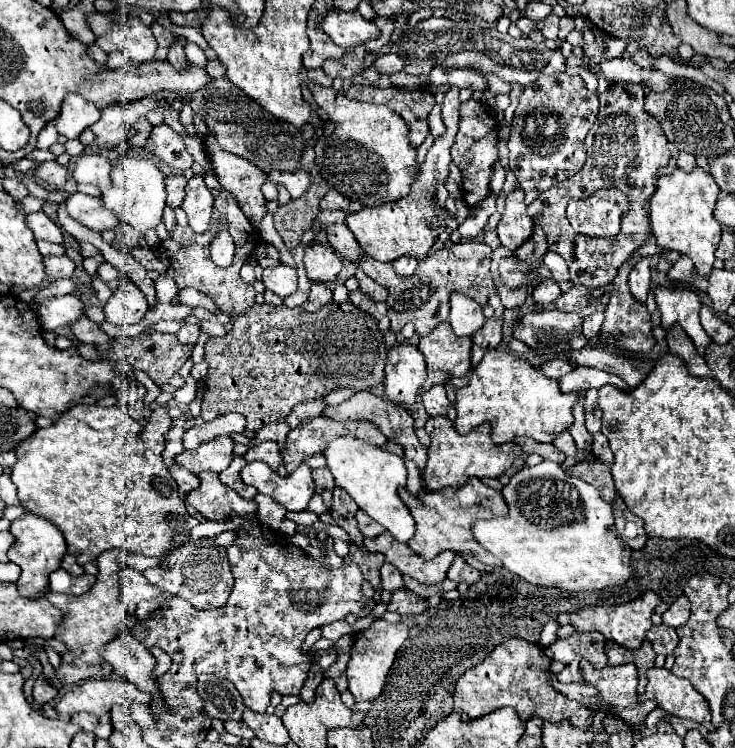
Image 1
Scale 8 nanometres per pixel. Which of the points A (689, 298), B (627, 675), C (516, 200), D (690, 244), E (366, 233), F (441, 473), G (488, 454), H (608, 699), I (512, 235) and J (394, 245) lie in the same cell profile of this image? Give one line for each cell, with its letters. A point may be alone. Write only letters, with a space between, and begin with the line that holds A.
A
B H
C I
D
E J
F G

